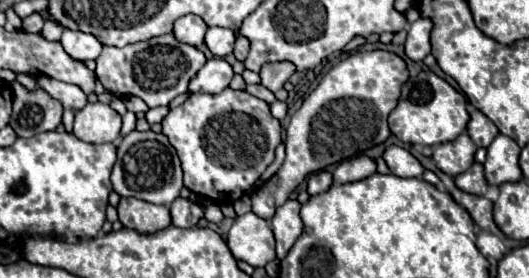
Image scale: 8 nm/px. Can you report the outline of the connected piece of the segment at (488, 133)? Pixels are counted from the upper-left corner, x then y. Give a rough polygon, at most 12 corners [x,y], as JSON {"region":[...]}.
{"region":[[480,110],[470,114],[468,136],[488,148],[498,128]]}

